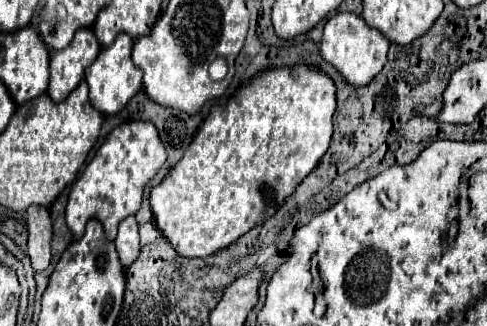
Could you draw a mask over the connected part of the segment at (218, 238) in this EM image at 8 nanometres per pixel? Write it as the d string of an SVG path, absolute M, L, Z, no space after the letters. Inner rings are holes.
M303 65L273 67L273 69L267 69L267 71L259 73L249 85L241 87L229 99L229 103L225 107L213 107L211 109L211 113L207 115L207 119L199 127L195 139L191 141L191 145L187 147L185 155L181 157L181 161L167 173L167 177L157 187L151 189L149 203L151 203L153 221L155 221L157 229L165 235L165 239L173 245L173 249L181 257L193 259L193 257L209 257L209 255L213 255L213 253L229 247L233 241L237 241L241 235L245 235L247 231L251 231L255 225L261 225L263 221L267 221L285 203L285 199L295 191L295 187L317 167L317 163L321 161L321 157L329 149L329 141L331 141L331 135L333 135L333 113L335 113L335 107L337 107L337 101L335 101L335 83L331 83L331 79L327 79L327 75L323 75L321 71L315 71L313 67L303 67Z

